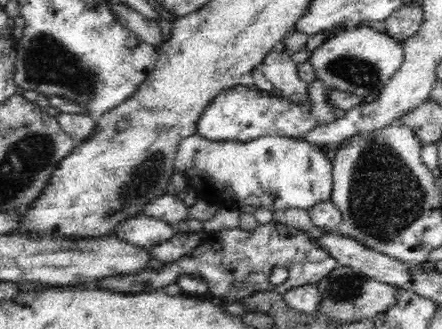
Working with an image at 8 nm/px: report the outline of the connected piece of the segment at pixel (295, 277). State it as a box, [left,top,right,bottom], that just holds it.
[97,221,338,303]

